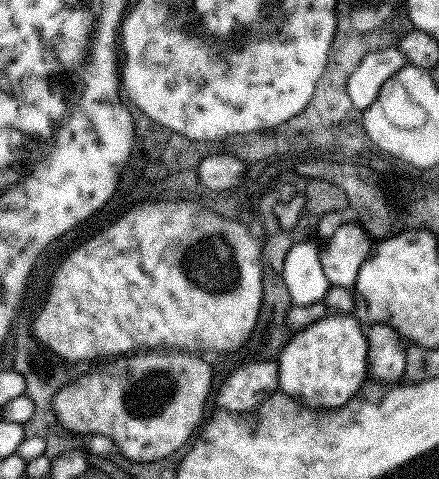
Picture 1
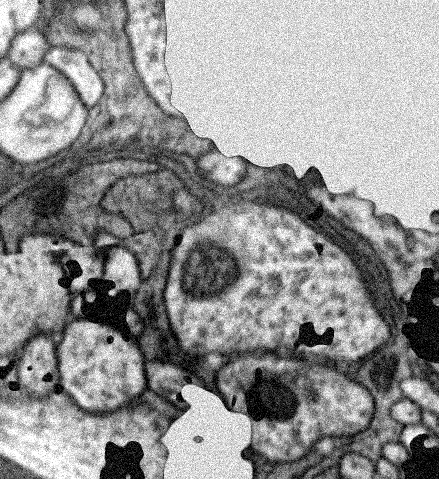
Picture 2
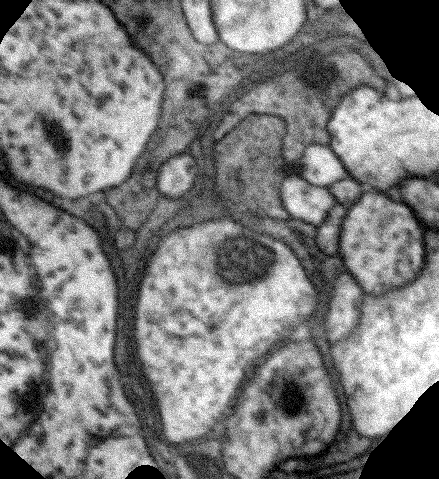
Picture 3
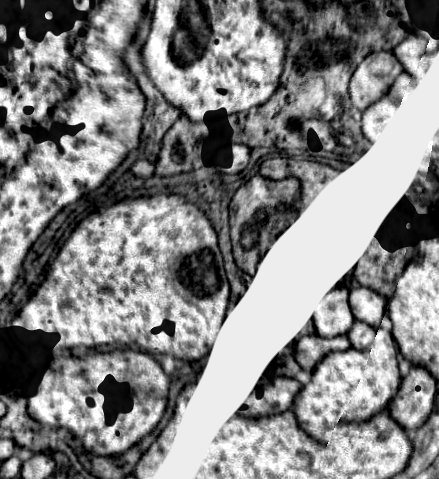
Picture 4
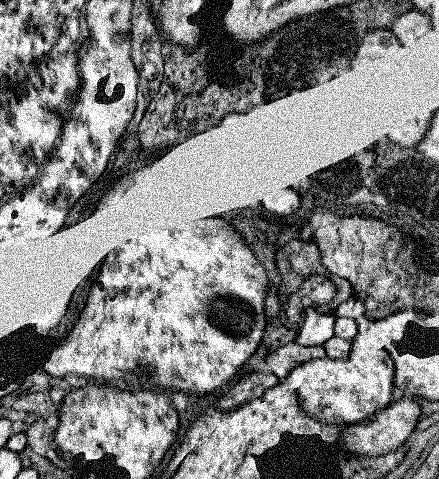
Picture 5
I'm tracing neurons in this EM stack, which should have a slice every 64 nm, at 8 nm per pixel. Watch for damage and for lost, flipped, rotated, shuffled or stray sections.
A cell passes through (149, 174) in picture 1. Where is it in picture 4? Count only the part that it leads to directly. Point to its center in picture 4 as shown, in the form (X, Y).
(144, 169)

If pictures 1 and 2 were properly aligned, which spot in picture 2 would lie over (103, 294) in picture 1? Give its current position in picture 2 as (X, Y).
(320, 296)

